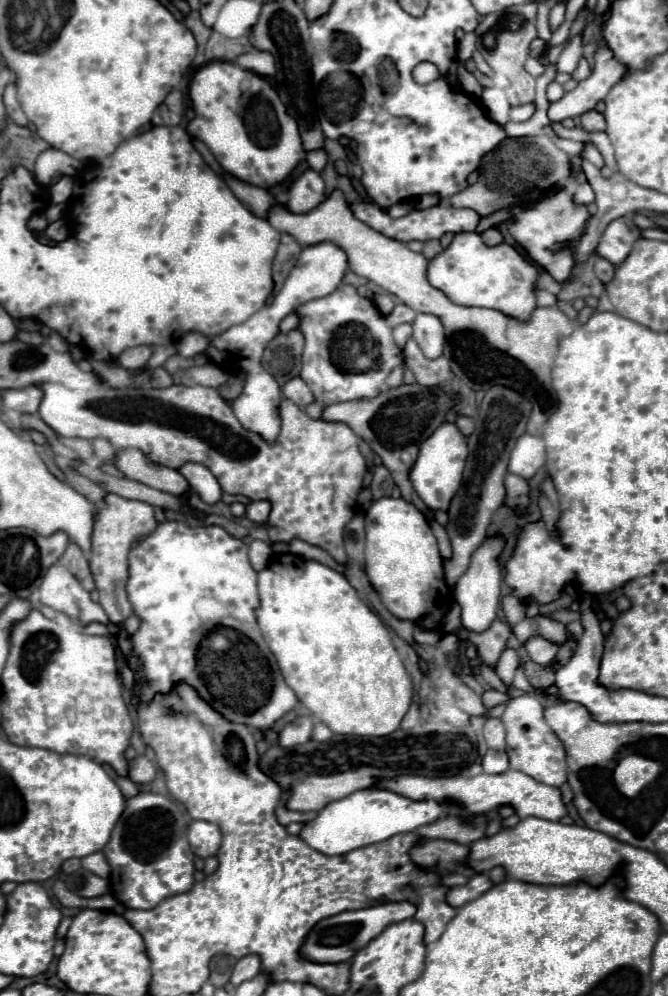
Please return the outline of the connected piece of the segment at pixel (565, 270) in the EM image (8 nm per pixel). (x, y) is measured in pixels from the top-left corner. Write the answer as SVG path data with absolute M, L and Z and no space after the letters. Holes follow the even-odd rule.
M568 187L558 189L556 193L536 201L530 207L512 207L512 217L508 221L508 231L516 239L516 243L526 251L526 255L542 269L546 269L558 283L564 283L570 277L570 271L576 263L576 247L580 237L586 233L586 225L590 219L588 207L574 203L574 197ZM554 245L568 245L564 249L556 249Z

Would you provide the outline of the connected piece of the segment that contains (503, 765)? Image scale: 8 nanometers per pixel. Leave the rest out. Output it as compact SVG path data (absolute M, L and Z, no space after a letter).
M488 753L484 757L484 769L488 773L502 773L502 771L508 769L508 757L502 753L502 761L500 761L500 755L498 753L492 753L492 755Z

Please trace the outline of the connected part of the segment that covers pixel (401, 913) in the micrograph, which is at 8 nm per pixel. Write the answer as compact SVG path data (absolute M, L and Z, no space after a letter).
M408 901L402 903L382 903L372 909L358 909L358 911L344 911L334 917L322 919L306 937L302 945L302 957L316 961L316 963L340 963L350 961L362 947L366 947L374 937L378 937L390 923L398 923L404 919L414 917L416 907Z

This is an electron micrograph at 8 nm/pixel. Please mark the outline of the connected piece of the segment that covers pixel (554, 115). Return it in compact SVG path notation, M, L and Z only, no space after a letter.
M598 37L598 49L594 53L594 69L592 75L576 85L576 89L568 91L560 101L552 103L548 109L550 121L562 121L568 117L580 117L582 113L596 107L598 101L602 101L608 95L608 89L612 89L614 83L618 83L626 67L616 59L614 51L606 45L602 37Z

